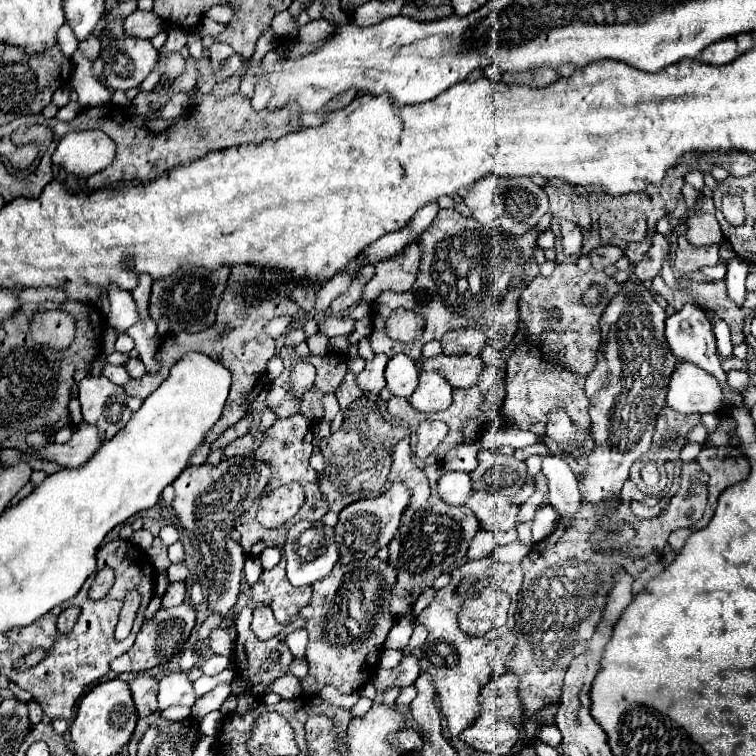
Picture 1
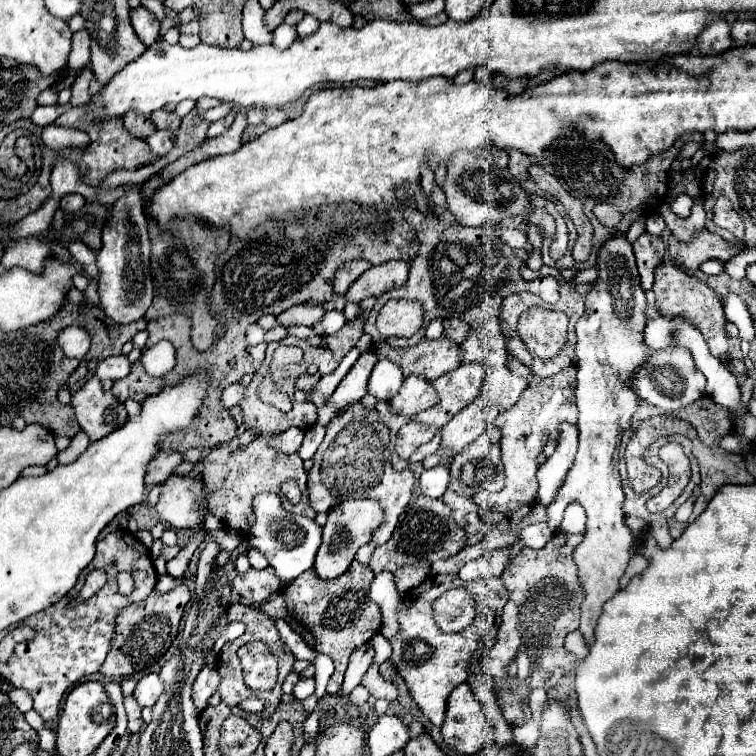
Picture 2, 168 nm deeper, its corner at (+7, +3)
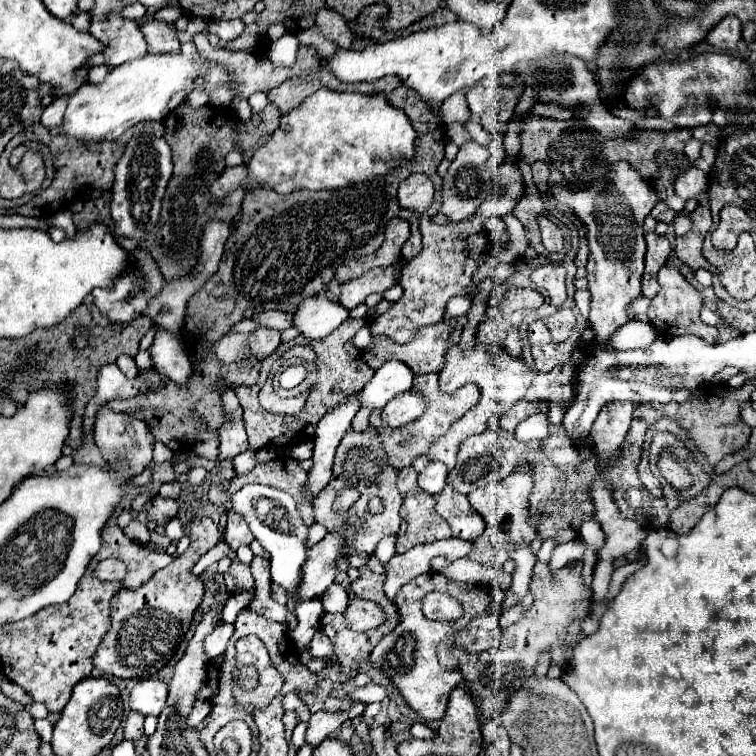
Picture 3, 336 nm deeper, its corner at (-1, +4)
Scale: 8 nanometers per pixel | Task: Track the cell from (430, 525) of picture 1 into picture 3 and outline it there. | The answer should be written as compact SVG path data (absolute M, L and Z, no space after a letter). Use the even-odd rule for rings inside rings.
M412 467L398 471L398 487L404 495L404 503L400 509L400 537L396 543L396 553L406 553L414 545L432 543L438 539L452 537L448 523L436 515L434 503L436 499L416 485L418 473Z

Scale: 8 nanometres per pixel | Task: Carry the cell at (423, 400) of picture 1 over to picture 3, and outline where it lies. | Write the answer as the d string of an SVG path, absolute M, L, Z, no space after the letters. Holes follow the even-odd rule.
M406 391L388 401L382 409L382 423L390 429L400 429L424 413L424 399L414 391Z

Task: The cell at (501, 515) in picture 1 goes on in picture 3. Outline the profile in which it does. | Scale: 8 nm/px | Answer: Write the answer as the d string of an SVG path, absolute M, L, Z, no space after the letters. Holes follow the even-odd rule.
M444 487L436 499L436 513L450 525L452 533L460 539L474 541L484 531L482 517L474 511L468 497L456 493L452 487Z

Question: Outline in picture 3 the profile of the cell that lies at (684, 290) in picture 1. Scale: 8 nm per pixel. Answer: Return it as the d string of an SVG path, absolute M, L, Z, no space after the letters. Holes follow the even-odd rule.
M668 265L658 271L658 283L660 283L660 291L652 299L652 305L648 307L648 317L652 319L652 323L656 325L660 335L668 335L668 337L698 335L706 343L716 343L718 341L718 329L702 323L702 319L700 319L700 307L702 307L700 291L696 287L692 287L682 277L682 273L678 269L672 269Z

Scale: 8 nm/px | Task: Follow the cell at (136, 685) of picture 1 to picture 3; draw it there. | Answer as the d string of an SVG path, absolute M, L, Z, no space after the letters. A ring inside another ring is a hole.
M130 711L128 719L124 723L124 739L128 739L128 741L140 739L144 735L142 723L144 723L144 717L140 713L136 713L136 711Z

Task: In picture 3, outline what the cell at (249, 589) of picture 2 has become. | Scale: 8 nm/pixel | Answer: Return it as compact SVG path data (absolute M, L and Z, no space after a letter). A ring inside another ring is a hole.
M238 559L232 561L230 569L224 573L224 581L226 581L226 589L234 595L242 589L250 589L254 587L254 577L250 573L250 567L246 563L240 563Z

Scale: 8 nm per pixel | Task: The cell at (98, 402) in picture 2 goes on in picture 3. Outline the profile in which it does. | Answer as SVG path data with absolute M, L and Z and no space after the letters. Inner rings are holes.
M100 407L98 415L96 415L96 423L94 423L94 439L96 439L96 445L100 447L100 453L106 459L106 463L112 465L118 459L128 461L128 475L142 473L148 467L148 463L152 461L154 437L150 435L146 423L140 419L134 419L132 415L114 413L108 407Z

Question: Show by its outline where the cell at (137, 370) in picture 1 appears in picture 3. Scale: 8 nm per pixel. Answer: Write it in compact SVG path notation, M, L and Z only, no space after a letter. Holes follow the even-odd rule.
M128 355L118 357L118 359L116 359L116 365L118 365L118 369L120 369L126 377L136 377L136 375L138 375L138 367L136 367L134 359L128 357Z

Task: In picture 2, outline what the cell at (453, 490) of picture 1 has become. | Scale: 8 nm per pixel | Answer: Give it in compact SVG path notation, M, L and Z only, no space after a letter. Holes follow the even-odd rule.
M436 466L422 472L422 494L430 498L442 498L450 484L450 468Z

